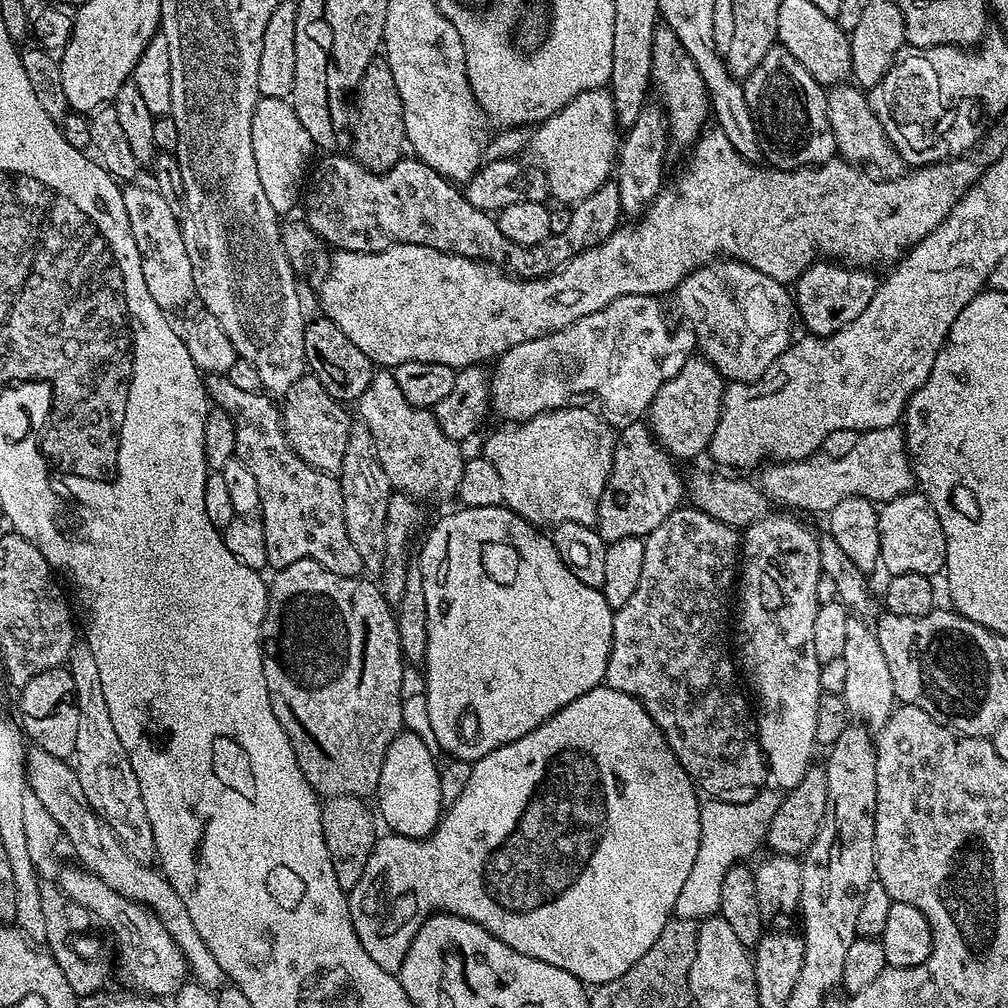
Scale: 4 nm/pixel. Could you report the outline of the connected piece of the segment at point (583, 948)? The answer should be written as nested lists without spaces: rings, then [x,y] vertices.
[[[607,686],[591,688],[576,700],[571,700],[565,708],[558,710],[542,726],[530,730],[522,738],[502,746],[498,750],[490,750],[472,764],[470,782],[466,782],[466,790],[462,790],[462,798],[458,802],[447,805],[441,815],[436,829],[423,840],[406,838],[395,834],[381,835],[372,848],[370,858],[366,862],[366,870],[362,870],[362,878],[348,893],[348,905],[354,922],[354,930],[358,934],[358,942],[362,942],[362,950],[382,966],[382,970],[399,973],[402,962],[406,958],[406,950],[410,950],[410,942],[414,942],[414,934],[426,923],[429,916],[438,912],[449,912],[452,916],[461,916],[473,920],[478,926],[490,930],[498,942],[506,942],[510,950],[518,950],[518,954],[526,954],[530,958],[538,958],[538,962],[550,962],[550,966],[558,966],[574,978],[584,981],[585,985],[605,984],[630,970],[654,941],[662,934],[662,926],[673,919],[678,902],[678,893],[686,882],[694,866],[694,858],[698,858],[698,842],[700,841],[700,806],[702,800],[698,789],[692,783],[686,769],[678,762],[674,750],[666,742],[664,733],[646,714],[646,710],[630,694],[622,694],[622,690],[614,690]]]

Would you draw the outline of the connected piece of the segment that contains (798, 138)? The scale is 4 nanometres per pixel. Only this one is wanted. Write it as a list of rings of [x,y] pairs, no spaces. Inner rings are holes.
[[[773,46],[743,81],[746,102],[762,137],[762,156],[782,172],[819,166],[837,155],[834,134],[827,120],[825,89],[785,48]]]

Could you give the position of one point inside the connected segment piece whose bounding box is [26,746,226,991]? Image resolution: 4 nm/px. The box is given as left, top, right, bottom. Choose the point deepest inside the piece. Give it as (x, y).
(53, 781)

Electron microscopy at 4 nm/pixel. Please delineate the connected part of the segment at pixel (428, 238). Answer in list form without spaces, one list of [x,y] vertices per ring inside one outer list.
[[[348,154],[321,157],[315,161],[306,184],[303,219],[323,243],[336,244],[332,246],[346,252],[380,252],[389,244],[421,244],[491,262],[521,280],[541,280],[559,272],[586,249],[606,242],[622,224],[618,186],[607,182],[574,205],[570,226],[562,234],[552,234],[537,244],[515,244],[502,234],[495,215],[470,206],[453,181],[420,160],[401,158],[390,170],[373,174]]]

